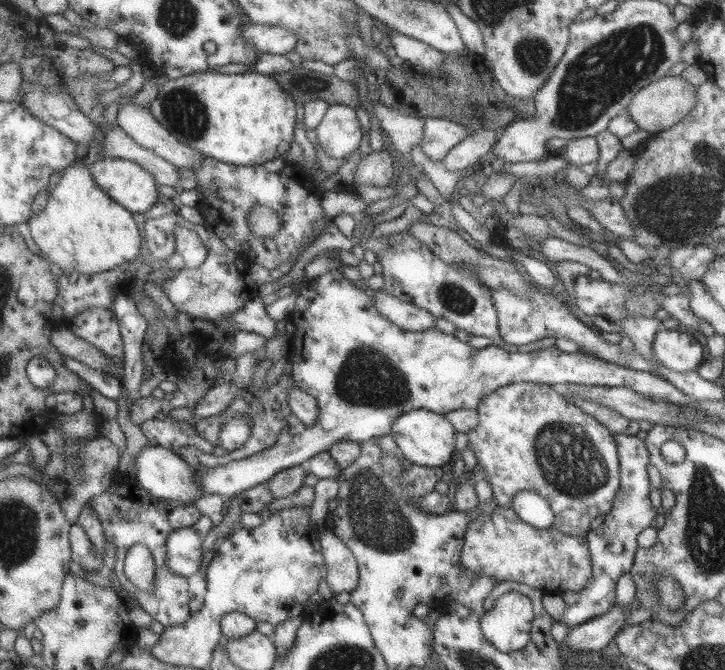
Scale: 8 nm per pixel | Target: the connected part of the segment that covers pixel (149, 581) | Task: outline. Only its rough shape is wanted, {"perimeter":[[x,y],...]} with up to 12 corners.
{"perimeter":[[150,548],[127,550],[124,572],[136,587],[152,593],[156,562]]}

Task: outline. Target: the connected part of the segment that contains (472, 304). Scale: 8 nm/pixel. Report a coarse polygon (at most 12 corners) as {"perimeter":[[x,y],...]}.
{"perimeter":[[415,226],[388,235],[380,290],[496,346],[530,353],[498,329],[492,292],[444,263]]}

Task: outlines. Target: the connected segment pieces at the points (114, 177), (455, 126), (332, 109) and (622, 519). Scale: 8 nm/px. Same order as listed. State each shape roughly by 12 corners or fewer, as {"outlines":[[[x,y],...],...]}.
{"outlines":[[[88,163],[97,186],[133,214],[147,212],[159,185],[140,164]],[[424,117],[419,145],[433,161],[467,138],[468,127]],[[331,104],[315,129],[318,148],[346,159],[360,147],[356,109]],[[614,434],[621,468],[612,510],[586,535],[594,573],[559,622],[614,609],[616,582],[651,526],[645,440]]]}

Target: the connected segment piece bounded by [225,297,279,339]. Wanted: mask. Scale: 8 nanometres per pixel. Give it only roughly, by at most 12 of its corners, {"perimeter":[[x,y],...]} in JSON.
{"perimeter":[[262,297],[225,317],[267,339],[279,334]]}

